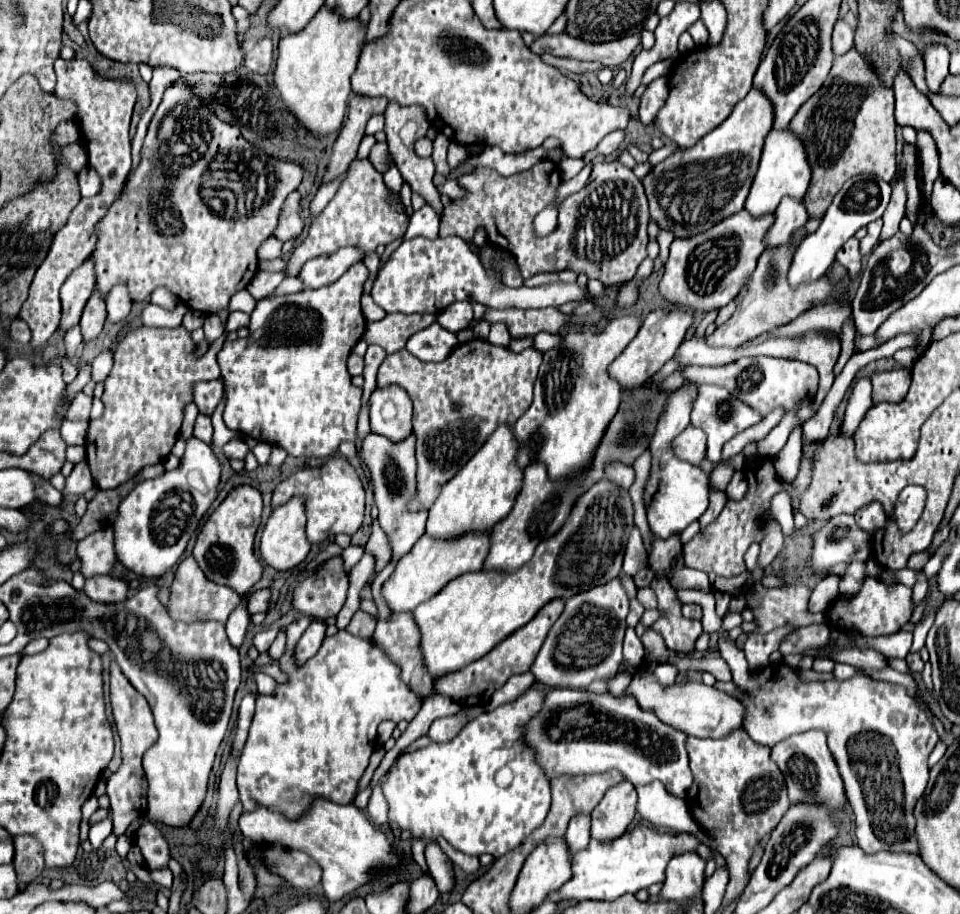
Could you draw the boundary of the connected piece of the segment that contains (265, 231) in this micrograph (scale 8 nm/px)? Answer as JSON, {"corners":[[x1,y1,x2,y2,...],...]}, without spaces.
{"corners":[[162,103,148,127,148,135,144,141,144,149,142,149,142,161,140,167,136,169,134,175,130,175,122,195,118,197,118,201,114,203,114,207,108,209,106,217,98,223,98,243,94,249,94,265,96,265,96,289,102,293,102,297,108,295,108,291,116,285,116,283,126,283,130,297,134,301,142,301,146,299,156,287,166,287,170,289,174,295,180,297,180,301,184,301,190,309,200,309,200,313,204,315,218,315,220,311,228,309,228,301,236,291,246,289,246,285,250,283,250,279,256,275,258,271,258,247,274,235,274,227,278,225,278,217,282,211,282,203,284,199,298,189,300,181,302,181,302,169,296,163,284,163,278,159,268,159,268,163,272,165,272,173,274,173,274,195,272,199,268,199,254,215,250,217,240,217,236,221,232,219,224,219,214,215,202,201,200,197,200,179,204,175,204,171,208,171,210,161,218,155,218,151,252,151,252,145,242,137,242,133,238,131,238,127,232,127,230,123,220,121,216,115,206,115,208,117,208,125,212,127,212,141,208,147,208,157,200,157,196,163,192,163,190,167,182,167,176,175,176,179,166,179,164,189,170,195,170,205,178,211,184,229,178,235,162,235,158,231,155,224,154,212,160,205,160,196,163,195,163,175,169,174,169,171,163,170,163,160,159,152,161,141,158,139,158,129,160,123,164,119,164,111,162,111]]}

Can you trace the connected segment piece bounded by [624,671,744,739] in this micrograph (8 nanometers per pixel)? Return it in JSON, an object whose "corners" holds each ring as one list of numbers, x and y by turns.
{"corners":[[648,671,636,673,634,681,630,683,624,695,632,695,638,707,658,713,658,719,662,723,668,723,678,731,686,731,686,735,692,735,692,737,718,739,722,735,728,735,732,729,742,727,742,719,744,719,744,707,742,703,738,703,736,697,694,681,682,681,666,687,658,683,658,679]]}

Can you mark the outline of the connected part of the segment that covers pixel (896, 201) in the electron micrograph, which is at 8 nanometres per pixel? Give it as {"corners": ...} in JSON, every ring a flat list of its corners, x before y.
{"corners":[[898,177,898,181,894,183,894,191,892,191,888,209,882,215,884,227,882,227,880,239,890,239,898,231,898,223,902,221,904,213,906,213,906,185,904,185,904,177]]}

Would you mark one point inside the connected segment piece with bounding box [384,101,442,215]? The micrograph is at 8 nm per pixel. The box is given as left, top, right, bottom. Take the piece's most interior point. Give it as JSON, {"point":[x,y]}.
{"point":[405,124]}

